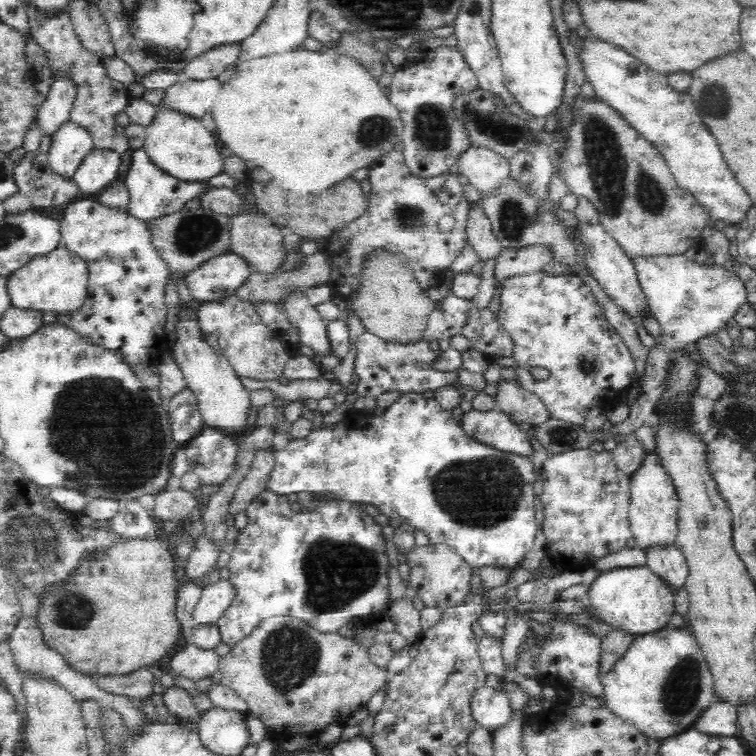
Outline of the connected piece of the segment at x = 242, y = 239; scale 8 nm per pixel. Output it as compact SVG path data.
M242 213L231 217L232 252L249 264L252 273L265 275L283 270L287 259L283 235L266 216Z

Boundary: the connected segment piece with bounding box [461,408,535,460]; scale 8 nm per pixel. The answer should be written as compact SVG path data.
M497 408L487 413L472 409L463 414L461 425L468 437L495 450L529 460L534 456L535 442Z

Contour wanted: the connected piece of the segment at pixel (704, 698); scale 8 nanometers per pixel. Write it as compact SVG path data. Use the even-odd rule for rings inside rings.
M666 626L664 628L655 630L654 632L637 635L634 639L634 642L628 647L626 654L622 658L618 659L618 662L612 666L606 674L603 676L603 697L605 700L605 705L608 710L612 711L616 716L620 718L625 718L626 721L629 721L633 725L636 725L636 728L640 730L641 733L644 733L648 738L656 738L660 742L664 739L670 738L671 736L682 733L685 730L688 730L693 724L700 718L700 715L714 702L716 701L717 694L714 686L714 677L712 676L710 665L702 652L701 646L698 644L698 641L690 635L690 632L686 630L680 630L675 626Z

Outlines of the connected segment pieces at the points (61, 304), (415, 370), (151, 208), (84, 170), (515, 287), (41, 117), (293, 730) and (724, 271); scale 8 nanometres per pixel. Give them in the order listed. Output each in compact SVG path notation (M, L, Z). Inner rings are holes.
M60 245L50 254L33 258L26 266L17 270L8 278L7 287L13 308L68 316L84 306L88 294L88 281L89 268L86 262Z
M450 291L442 300L434 302L434 309L430 316L430 334L417 344L408 346L384 341L366 329L354 342L355 373L360 378L357 394L378 396L384 394L386 390L423 393L426 390L437 391L446 386L456 385L460 380L460 372L442 370L439 366L439 358L451 348L452 338L464 330L472 308L475 308L472 299L462 299Z
M143 148L135 150L131 159L131 165L125 178L127 189L130 191L127 212L148 226L163 216L170 216L184 209L184 204L186 204L188 200L200 198L214 188L206 181L189 183L168 176L168 174L150 162Z
M92 149L76 170L73 182L79 194L101 194L116 182L120 170L120 155L109 150Z
M543 269L530 272L530 274L512 274L501 280L500 288L501 308L497 319L500 325L506 330L513 341L512 358L516 361L516 368L513 368L513 381L520 388L528 392L537 394L545 407L551 412L551 416L564 420L566 423L583 425L586 422L587 414L592 408L599 408L606 411L611 404L614 403L616 396L620 395L623 390L628 390L637 382L636 360L632 356L632 351L628 348L626 341L618 335L616 328L606 319L602 308L596 303L594 295L591 293L590 287L577 274L565 274L562 276L550 276ZM532 368L545 368L550 371L548 380L535 380L531 374Z
M53 77L51 89L37 114L36 124L42 135L52 138L65 122L69 122L74 96L76 89L72 82L64 77Z
M274 615L262 619L246 638L221 658L221 683L233 688L267 728L276 744L295 734L322 732L328 724L345 726L353 713L388 682L386 666L378 666L356 639L324 632L305 620Z
M685 254L640 257L639 259L634 259L633 263L637 270L647 306L650 308L656 321L659 322L662 339L664 339L662 350L649 350L643 376L638 383L641 388L640 392L653 396L665 380L667 367L675 354L674 346L696 343L698 340L706 338L706 336L712 336L719 330L724 330L726 324L733 319L740 306L747 302L748 290L746 290L744 282L738 277L734 267L716 264L715 262L713 266L705 266L701 260L686 258Z

